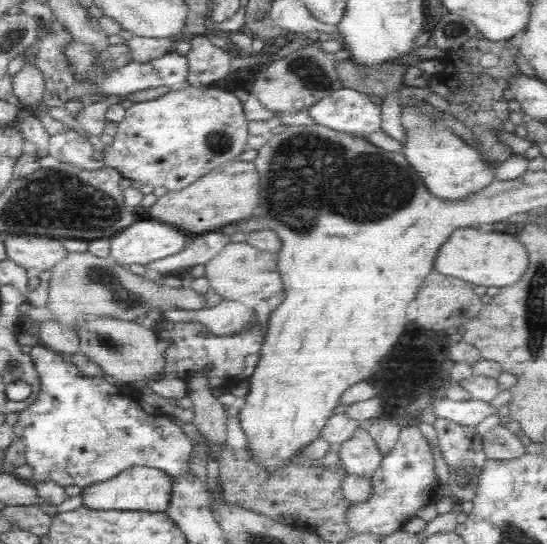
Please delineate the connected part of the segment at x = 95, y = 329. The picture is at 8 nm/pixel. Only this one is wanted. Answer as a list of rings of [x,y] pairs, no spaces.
[[[107,317],[79,325],[76,332],[80,340],[78,352],[97,364],[104,375],[115,378],[123,385],[146,380],[143,386],[150,387],[164,378],[162,372],[166,365],[166,352],[156,329],[144,327],[134,321]]]

